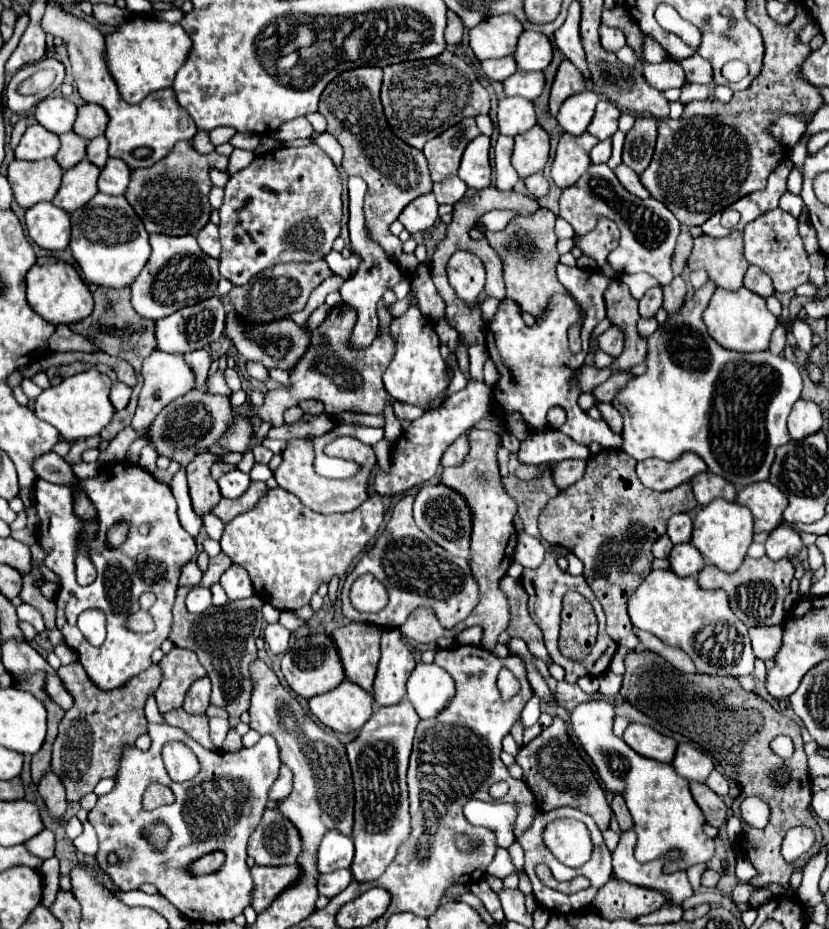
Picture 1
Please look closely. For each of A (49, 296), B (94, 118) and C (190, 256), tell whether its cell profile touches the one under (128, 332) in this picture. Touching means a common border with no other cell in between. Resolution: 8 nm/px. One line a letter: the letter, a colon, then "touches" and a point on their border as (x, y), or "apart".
A: touches (83, 318)
B: apart
C: touches (135, 309)

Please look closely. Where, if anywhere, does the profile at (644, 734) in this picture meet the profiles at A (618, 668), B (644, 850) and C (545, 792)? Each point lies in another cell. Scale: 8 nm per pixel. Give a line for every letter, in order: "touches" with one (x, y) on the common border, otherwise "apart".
A: apart
B: touches (643, 755)
C: apart

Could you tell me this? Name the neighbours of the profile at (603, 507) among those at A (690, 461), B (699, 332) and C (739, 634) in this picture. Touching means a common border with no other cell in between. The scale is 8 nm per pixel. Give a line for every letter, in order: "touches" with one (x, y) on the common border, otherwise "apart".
A: touches (654, 489)
B: touches (628, 455)
C: touches (630, 595)

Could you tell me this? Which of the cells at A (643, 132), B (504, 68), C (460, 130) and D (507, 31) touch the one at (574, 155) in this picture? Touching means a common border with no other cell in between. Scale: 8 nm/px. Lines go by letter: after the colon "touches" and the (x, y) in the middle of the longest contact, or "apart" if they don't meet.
A: apart
B: apart
C: apart
D: apart

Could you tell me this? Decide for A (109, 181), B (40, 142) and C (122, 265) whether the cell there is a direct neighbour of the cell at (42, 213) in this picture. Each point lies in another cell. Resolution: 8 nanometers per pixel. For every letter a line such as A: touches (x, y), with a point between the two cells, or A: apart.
A: apart
B: apart
C: touches (70, 231)

